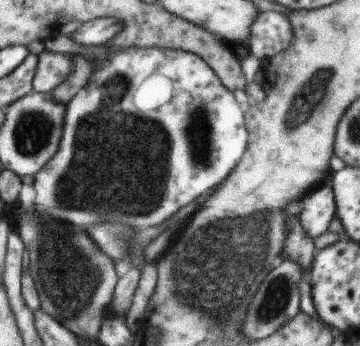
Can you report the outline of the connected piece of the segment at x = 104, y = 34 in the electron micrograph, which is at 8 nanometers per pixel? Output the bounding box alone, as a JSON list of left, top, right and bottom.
[69,17,122,46]

